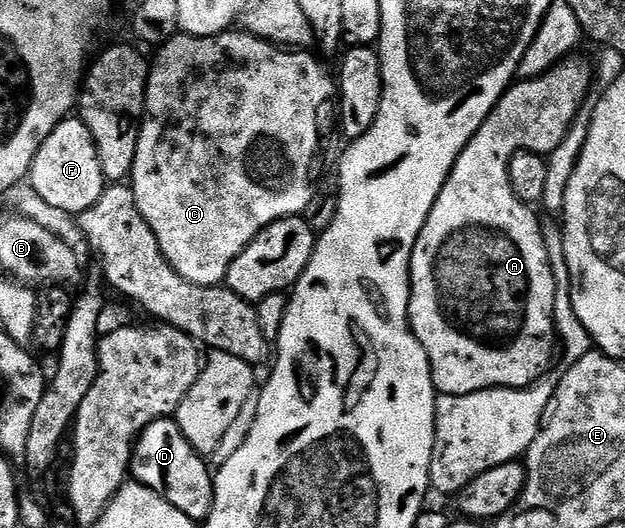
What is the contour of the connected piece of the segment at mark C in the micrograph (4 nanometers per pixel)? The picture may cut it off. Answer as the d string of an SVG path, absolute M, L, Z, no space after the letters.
M245 30L221 32L218 36L179 34L153 53L154 60L152 56L150 77L146 83L146 112L142 116L140 138L136 142L136 162L128 180L134 189L136 206L144 214L148 226L152 226L152 234L156 234L156 242L160 242L160 250L180 278L201 288L219 287L226 279L228 266L236 262L238 255L252 242L252 238L256 238L256 234L260 234L260 230L277 220L302 216L308 202L312 202L316 187L314 171L326 152L330 135L336 132L336 80L312 53L310 50L291 50L270 44Z

